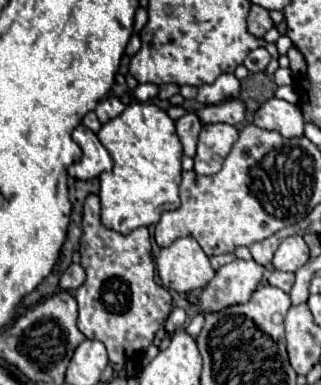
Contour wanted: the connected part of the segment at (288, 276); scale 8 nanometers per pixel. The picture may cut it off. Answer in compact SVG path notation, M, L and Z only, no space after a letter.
M275 269L275 271L269 275L267 281L269 281L269 285L273 285L273 287L285 291L285 293L289 293L291 287L293 287L293 281L295 281L295 273L287 273L287 271L277 271L277 269Z

